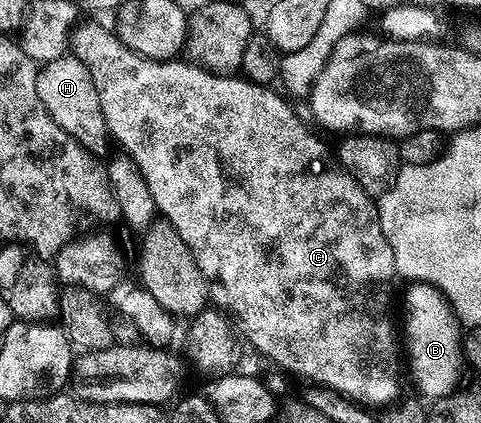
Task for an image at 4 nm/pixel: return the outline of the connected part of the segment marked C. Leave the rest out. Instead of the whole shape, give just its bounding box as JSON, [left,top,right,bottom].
[71,20,399,407]

